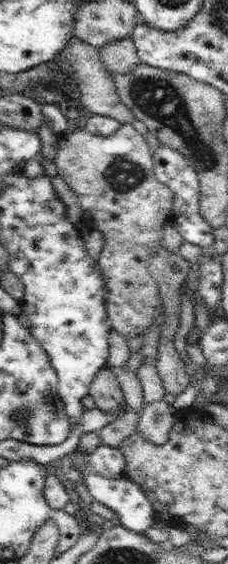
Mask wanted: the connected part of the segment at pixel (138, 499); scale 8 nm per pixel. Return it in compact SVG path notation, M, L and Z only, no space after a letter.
M85 465L78 471L89 494L95 501L114 510L118 514L117 522L125 528L144 534L154 526L157 521L154 506L135 482L125 476L111 479L89 473Z

